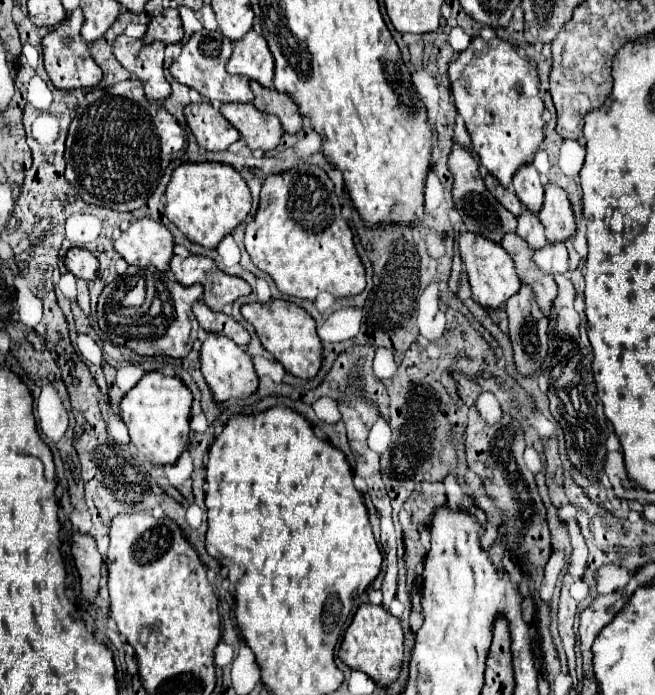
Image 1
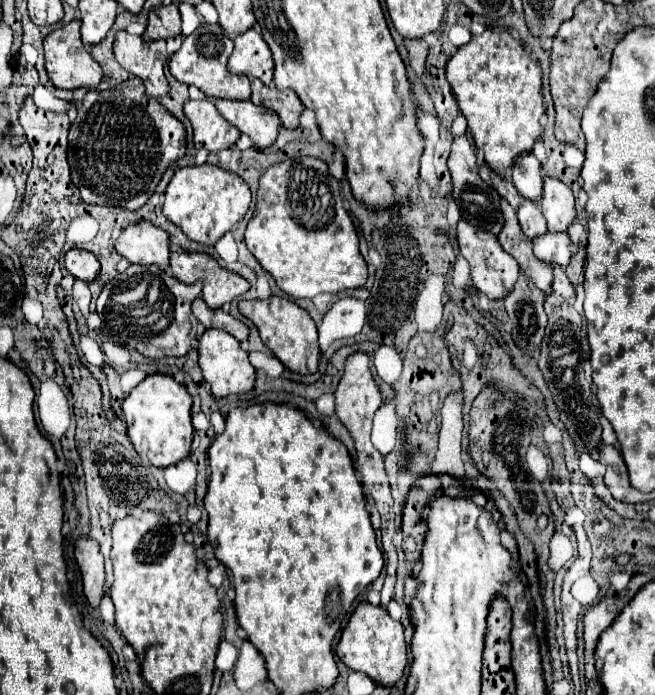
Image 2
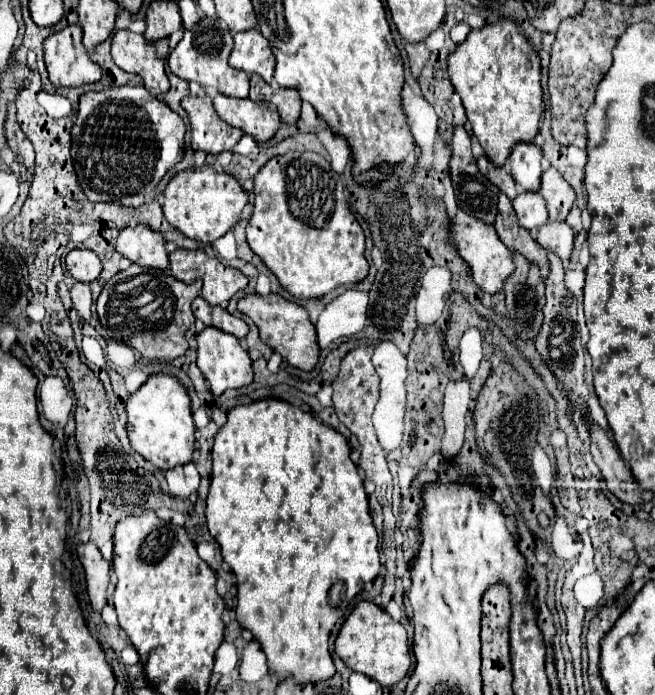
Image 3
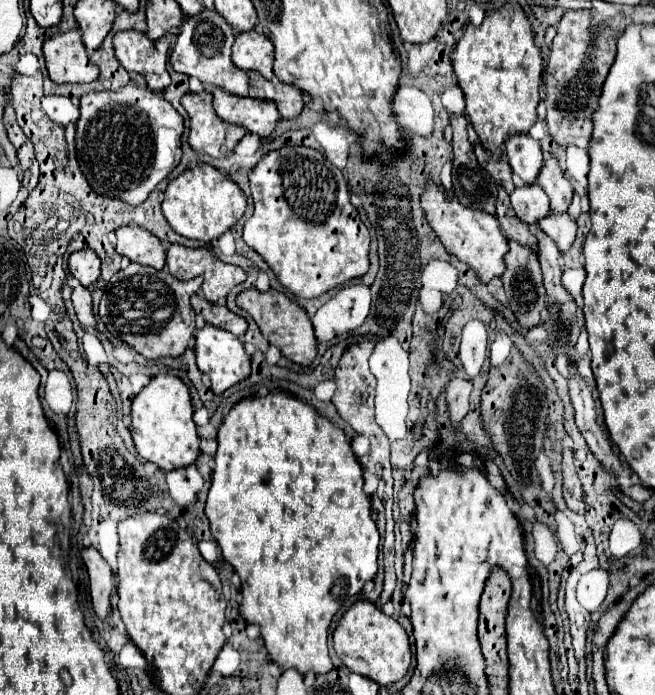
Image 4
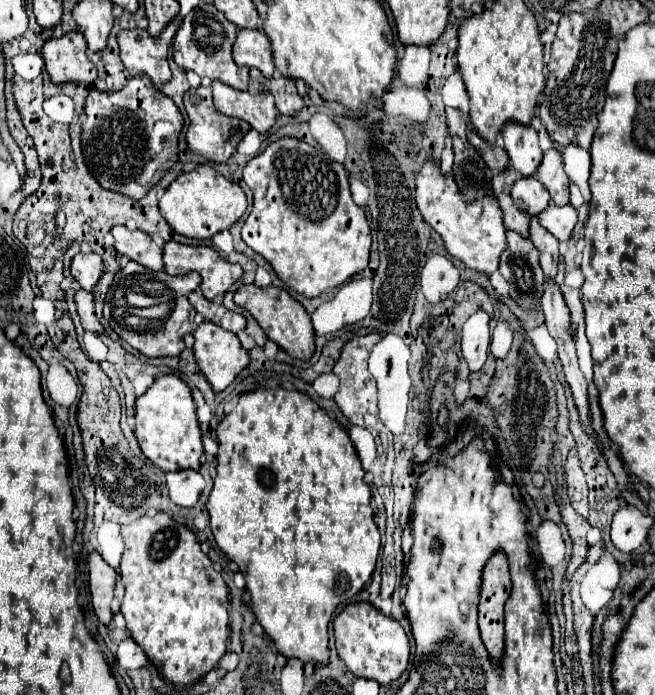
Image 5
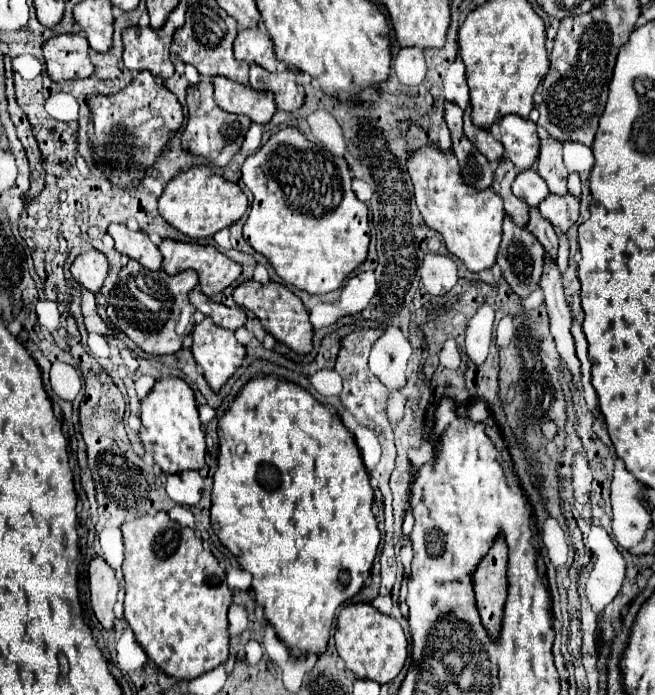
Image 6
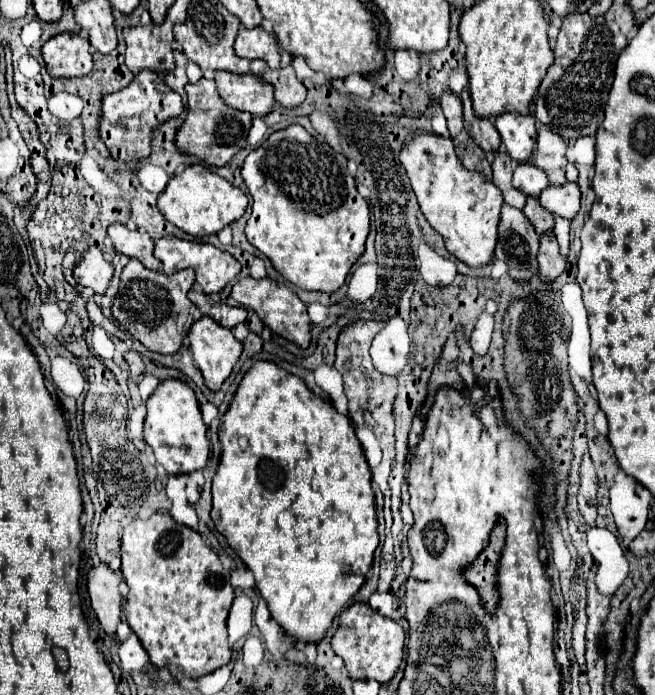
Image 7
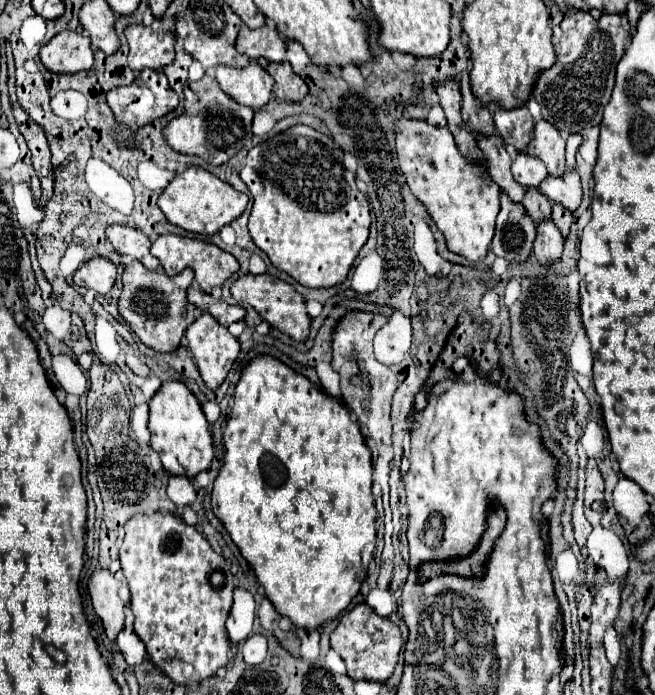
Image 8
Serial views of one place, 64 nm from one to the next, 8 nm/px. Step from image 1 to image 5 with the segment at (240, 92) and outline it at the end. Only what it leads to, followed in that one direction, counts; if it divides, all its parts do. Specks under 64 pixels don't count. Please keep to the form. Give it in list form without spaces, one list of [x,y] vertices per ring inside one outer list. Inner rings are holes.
[[[202,4],[200,8],[192,10],[182,26],[176,32],[174,38],[174,52],[172,58],[174,62],[184,68],[196,72],[200,78],[210,78],[210,80],[220,80],[236,90],[246,90],[248,88],[248,68],[238,66],[232,60],[232,44],[236,40],[236,26],[226,20],[222,12],[214,8],[214,4]]]

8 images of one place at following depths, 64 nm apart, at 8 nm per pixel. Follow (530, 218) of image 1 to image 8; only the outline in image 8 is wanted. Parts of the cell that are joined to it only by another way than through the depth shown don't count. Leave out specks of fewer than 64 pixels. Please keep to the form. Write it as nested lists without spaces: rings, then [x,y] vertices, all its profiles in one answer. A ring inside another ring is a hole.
[[[518,152],[514,156],[512,176],[524,188],[538,188],[542,184],[542,180],[548,176],[548,172],[546,172],[546,166],[542,164],[542,160],[536,160],[530,154]]]

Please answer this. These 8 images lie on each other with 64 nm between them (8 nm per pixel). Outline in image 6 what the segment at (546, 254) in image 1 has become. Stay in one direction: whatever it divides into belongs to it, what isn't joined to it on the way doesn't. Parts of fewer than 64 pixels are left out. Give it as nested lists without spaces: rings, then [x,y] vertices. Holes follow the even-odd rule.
[[[550,194],[538,208],[540,208],[540,214],[556,230],[560,230],[562,234],[566,234],[568,228],[578,220],[580,202],[572,194],[566,194],[566,196],[554,196],[554,194]]]

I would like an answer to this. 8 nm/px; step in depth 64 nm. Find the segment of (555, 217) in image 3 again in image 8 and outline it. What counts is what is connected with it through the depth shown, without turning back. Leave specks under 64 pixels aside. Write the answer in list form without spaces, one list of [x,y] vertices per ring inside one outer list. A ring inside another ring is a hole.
[[[538,120],[534,126],[534,138],[526,152],[540,158],[546,164],[550,176],[564,174],[564,148],[566,142],[560,132],[546,120]]]

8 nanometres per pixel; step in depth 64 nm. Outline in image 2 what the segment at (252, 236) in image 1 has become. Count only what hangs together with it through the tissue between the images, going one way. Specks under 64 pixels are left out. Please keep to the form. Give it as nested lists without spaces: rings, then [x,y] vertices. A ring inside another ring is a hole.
[[[318,158],[284,160],[270,166],[258,186],[256,214],[246,228],[246,246],[260,266],[274,276],[278,288],[294,298],[314,298],[322,292],[342,292],[362,288],[366,284],[366,262],[358,250],[358,234],[342,206],[340,184],[330,176],[328,166]]]

